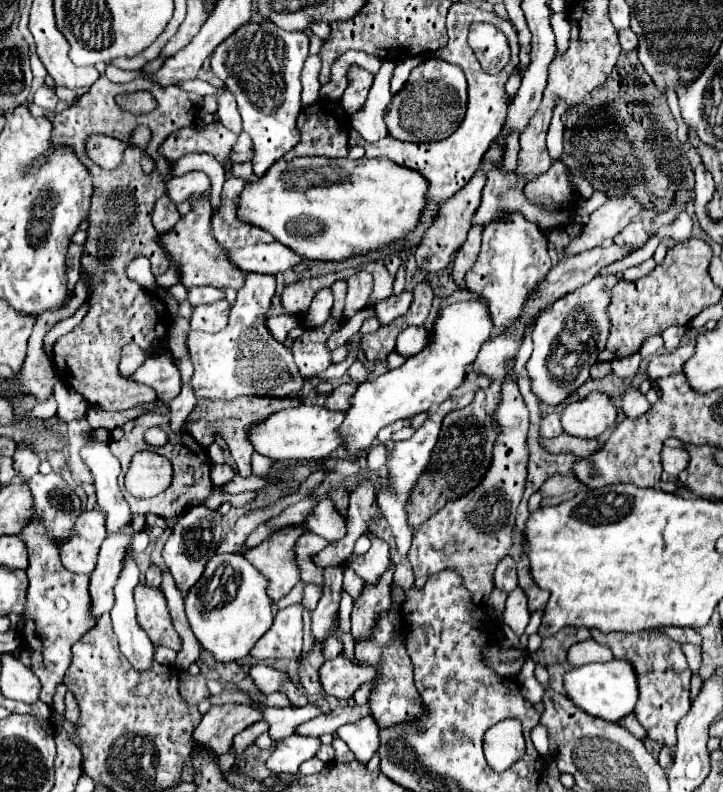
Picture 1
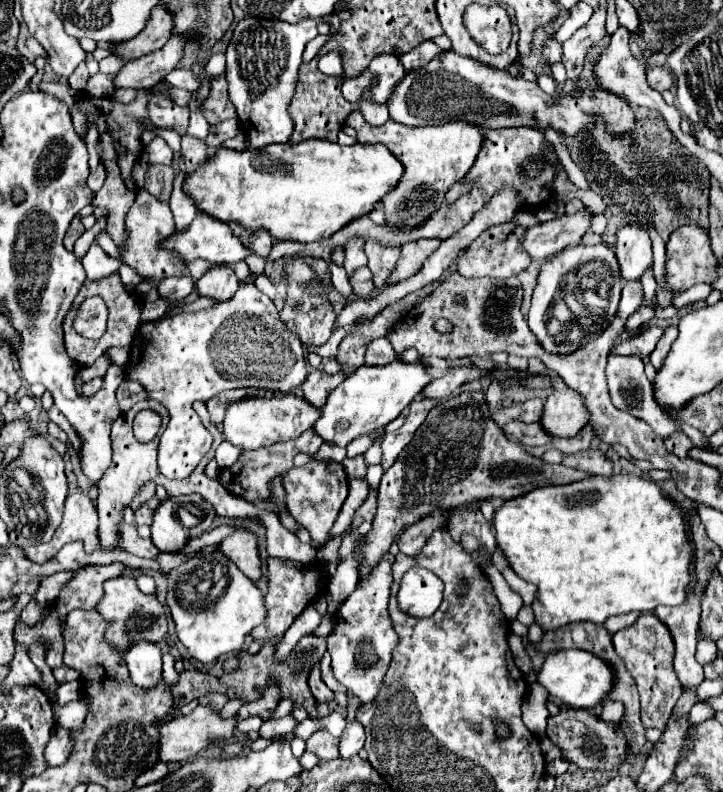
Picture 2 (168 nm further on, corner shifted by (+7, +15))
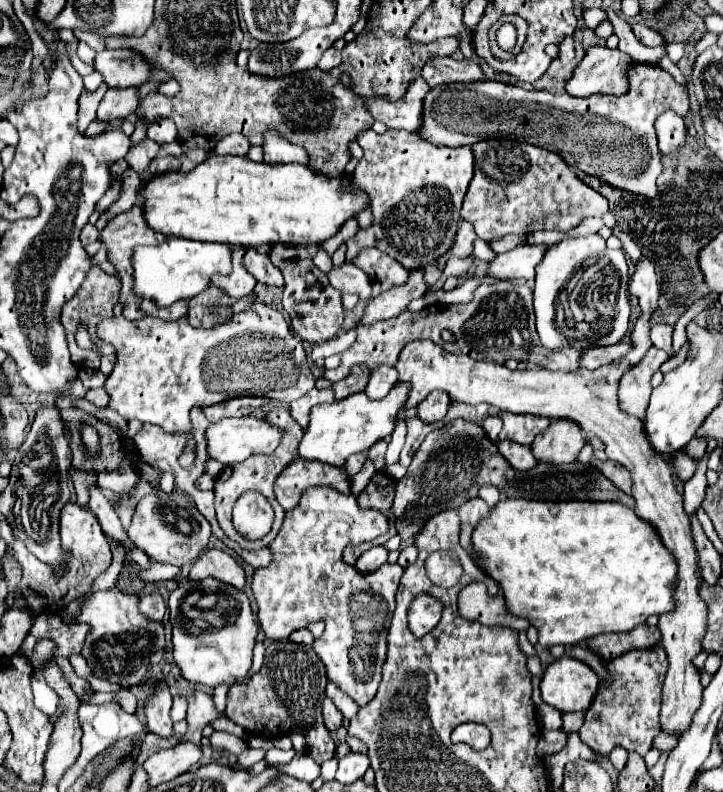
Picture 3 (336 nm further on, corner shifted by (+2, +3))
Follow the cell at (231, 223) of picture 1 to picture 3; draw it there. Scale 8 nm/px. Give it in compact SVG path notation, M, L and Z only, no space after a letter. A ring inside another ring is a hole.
M249 248L249 252L245 254L245 268L249 270L249 274L265 286L283 286L283 276L281 272L271 264L267 254L259 254L253 248Z

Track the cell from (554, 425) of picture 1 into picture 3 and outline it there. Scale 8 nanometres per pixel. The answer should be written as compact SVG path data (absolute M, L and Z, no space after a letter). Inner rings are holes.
M499 412L499 418L503 420L499 440L513 440L523 446L529 446L533 438L551 424L551 420L543 416L521 416L513 412Z

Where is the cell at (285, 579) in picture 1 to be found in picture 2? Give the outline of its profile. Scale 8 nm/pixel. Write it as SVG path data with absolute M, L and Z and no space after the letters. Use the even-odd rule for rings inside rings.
M236 530L232 536L228 536L220 550L242 570L250 576L250 580L262 578L262 560L258 550L258 538L250 530Z

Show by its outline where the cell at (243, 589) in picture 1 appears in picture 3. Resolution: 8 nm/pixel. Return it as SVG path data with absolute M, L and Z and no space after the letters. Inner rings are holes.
M213 578L201 582L183 580L171 592L169 608L173 624L173 662L177 664L185 680L203 684L213 690L219 684L233 686L249 674L259 624L253 616L251 602L243 590L237 590L229 584L221 584ZM191 592L217 594L217 604L213 608L199 610L197 606L191 606L187 600Z

